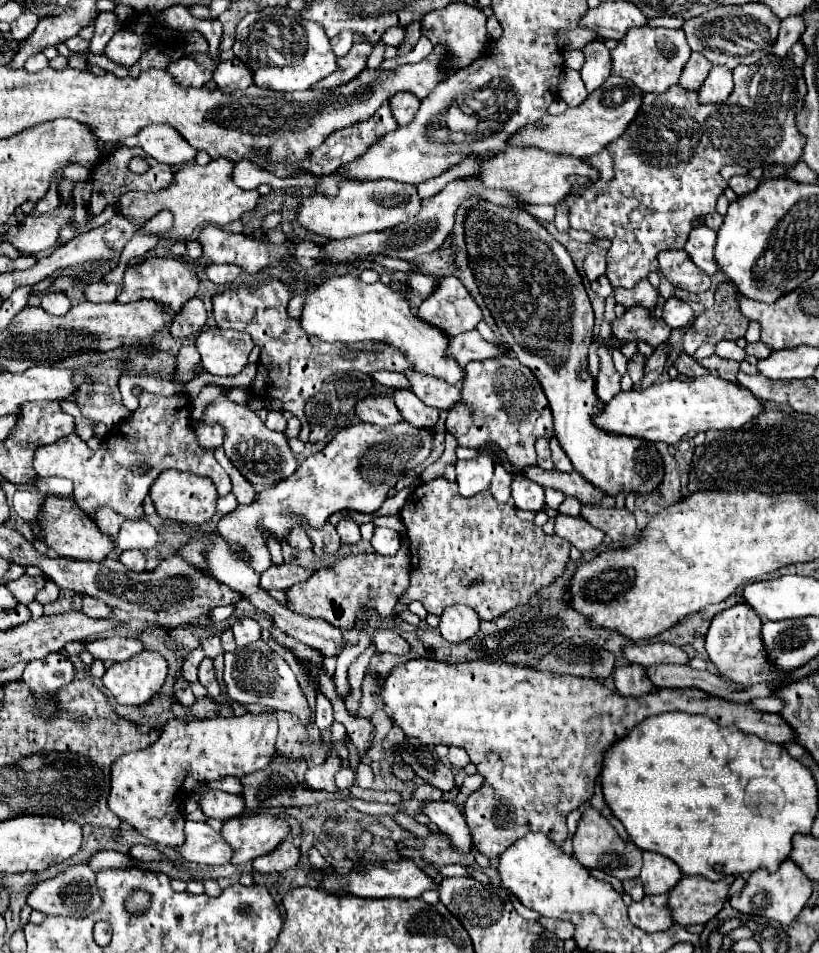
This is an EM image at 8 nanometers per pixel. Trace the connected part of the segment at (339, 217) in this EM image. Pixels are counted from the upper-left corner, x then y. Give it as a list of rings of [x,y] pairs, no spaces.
[[[389,179],[345,181],[345,185],[339,187],[339,193],[331,199],[319,193],[305,197],[297,219],[303,227],[307,227],[317,235],[331,239],[345,239],[345,237],[357,237],[365,233],[379,233],[385,229],[393,229],[395,225],[407,221],[409,217],[415,217],[419,209],[421,209],[421,197],[417,195],[415,185],[389,181]]]

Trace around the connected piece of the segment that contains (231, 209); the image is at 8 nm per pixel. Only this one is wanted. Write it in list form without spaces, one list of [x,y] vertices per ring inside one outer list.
[[[225,157],[213,159],[209,165],[201,167],[197,163],[187,163],[181,165],[179,171],[175,173],[173,181],[169,187],[155,191],[155,193],[125,193],[119,199],[119,209],[131,219],[137,221],[141,227],[159,211],[169,209],[175,217],[175,227],[161,237],[171,237],[171,239],[189,239],[193,231],[205,223],[215,223],[215,225],[227,225],[235,219],[241,217],[241,213],[251,211],[257,205],[259,191],[245,191],[233,183],[233,163]]]

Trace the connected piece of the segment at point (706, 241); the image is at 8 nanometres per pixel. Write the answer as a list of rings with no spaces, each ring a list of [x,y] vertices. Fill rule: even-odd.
[[[699,225],[699,227],[691,229],[689,239],[685,243],[685,251],[695,261],[695,265],[699,269],[703,269],[705,273],[709,273],[709,275],[713,275],[713,273],[719,271],[717,263],[713,261],[715,237],[717,237],[717,233],[713,229],[709,229],[707,225]]]

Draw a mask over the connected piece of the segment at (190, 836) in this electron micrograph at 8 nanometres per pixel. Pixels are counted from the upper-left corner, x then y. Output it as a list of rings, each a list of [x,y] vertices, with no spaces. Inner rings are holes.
[[[195,821],[185,823],[185,843],[175,847],[175,851],[185,861],[199,865],[213,865],[213,867],[229,863],[229,857],[233,855],[221,833],[217,833],[205,823],[195,823]]]

